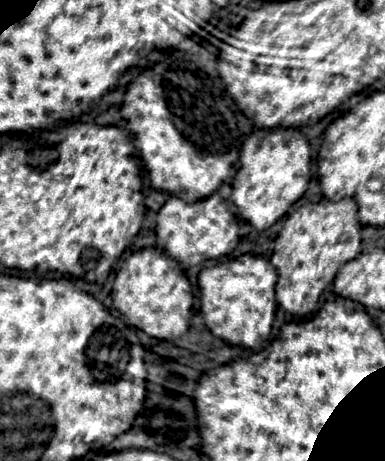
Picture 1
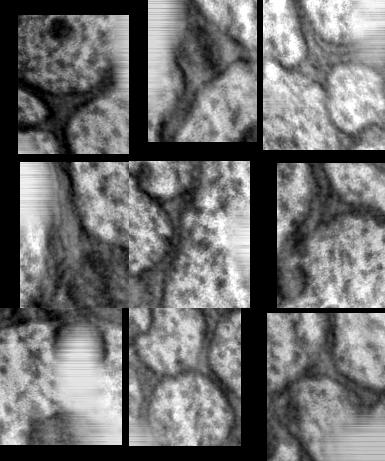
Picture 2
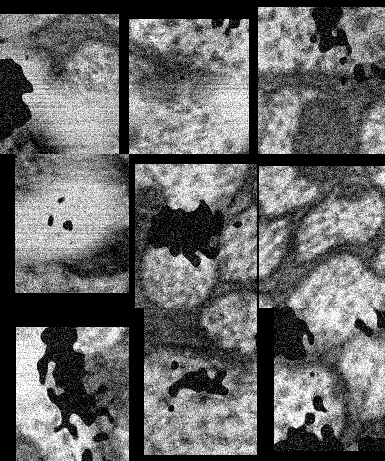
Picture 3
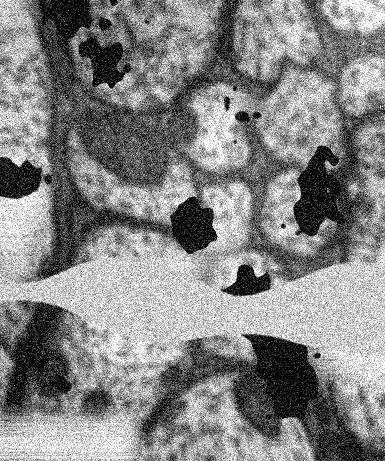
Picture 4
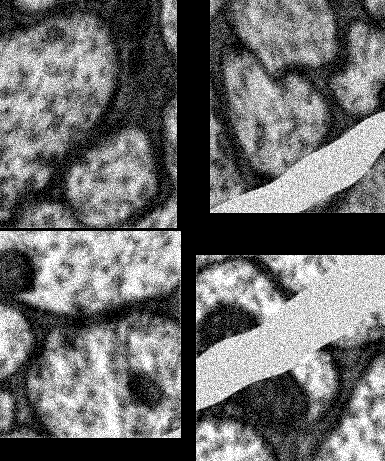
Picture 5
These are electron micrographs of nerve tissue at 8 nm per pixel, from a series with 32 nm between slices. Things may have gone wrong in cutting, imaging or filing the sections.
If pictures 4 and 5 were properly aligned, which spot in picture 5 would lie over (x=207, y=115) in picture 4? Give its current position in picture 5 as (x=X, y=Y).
(x=369, y=89)

